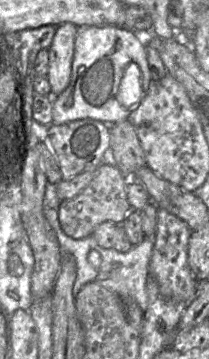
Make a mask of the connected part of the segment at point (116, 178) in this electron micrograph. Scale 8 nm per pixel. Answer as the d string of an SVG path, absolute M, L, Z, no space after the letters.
M106 160L96 170L90 183L74 198L63 200L58 208L58 217L64 233L73 239L91 236L96 227L105 221L122 224L132 210L127 199L127 178L111 161Z

